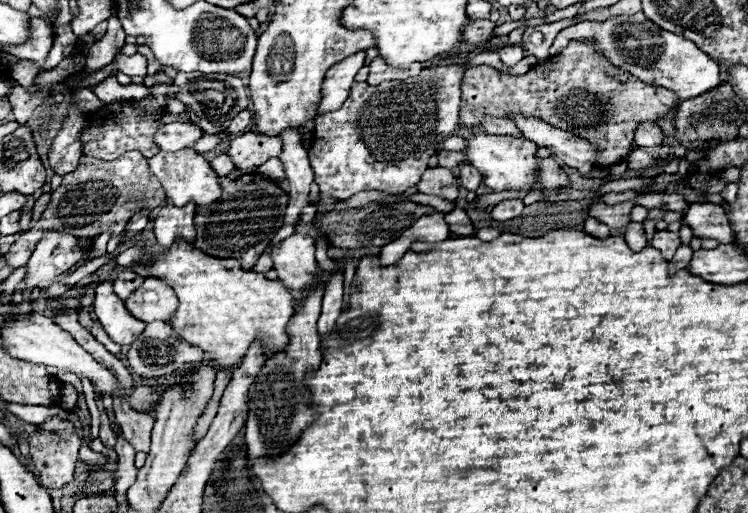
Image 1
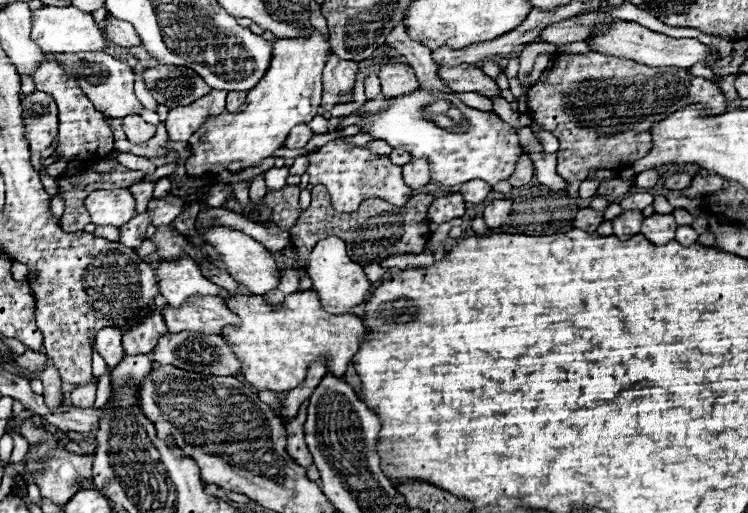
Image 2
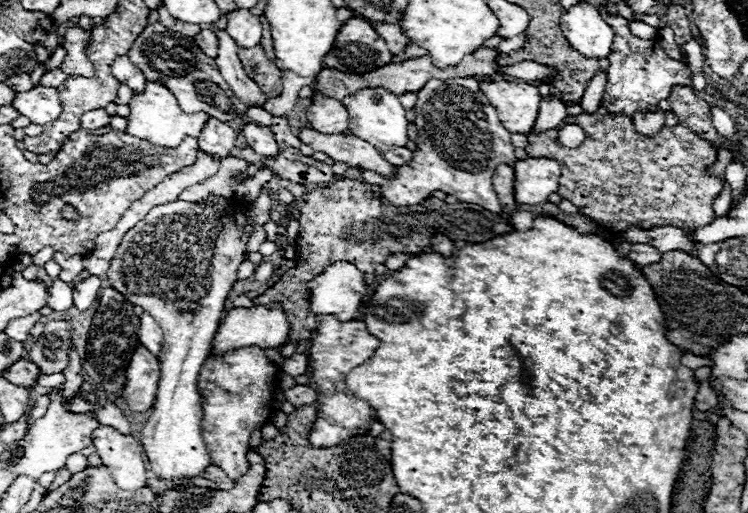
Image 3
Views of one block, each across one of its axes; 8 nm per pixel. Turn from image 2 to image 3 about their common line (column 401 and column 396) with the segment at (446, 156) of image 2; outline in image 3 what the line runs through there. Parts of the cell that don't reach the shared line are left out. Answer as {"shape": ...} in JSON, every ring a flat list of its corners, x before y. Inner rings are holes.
{"shape":[[364,88,362,92,354,92,352,96,342,98,342,104,348,110,348,118,350,118,348,130,354,136,370,142,378,150,392,150,398,146,406,146,408,142,406,110,402,108,398,96,394,96,392,92,386,92,384,88]]}

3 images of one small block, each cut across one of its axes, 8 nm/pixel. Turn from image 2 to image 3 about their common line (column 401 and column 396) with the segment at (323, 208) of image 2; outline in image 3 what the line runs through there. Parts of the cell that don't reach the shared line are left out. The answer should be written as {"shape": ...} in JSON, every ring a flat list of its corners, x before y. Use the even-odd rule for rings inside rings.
{"shape":[[344,178,326,188,314,188,306,194,306,202,300,208,298,216,300,232,296,238,296,266,290,268,280,282,268,288,264,294,254,298,254,304,280,302,290,320,288,342,292,340,310,340,318,328,318,316,310,310,310,296,306,282,314,280,324,272,328,264,338,260,356,264,362,272,368,266,384,264,392,254,420,254,422,248,430,246,430,234,442,232,452,242,486,242,494,236,510,234,512,226,494,212,486,212,474,204,446,204,438,198,426,198,416,206,392,206,386,198,374,196,366,190,366,184,360,180],[286,300,296,306,286,306]]}

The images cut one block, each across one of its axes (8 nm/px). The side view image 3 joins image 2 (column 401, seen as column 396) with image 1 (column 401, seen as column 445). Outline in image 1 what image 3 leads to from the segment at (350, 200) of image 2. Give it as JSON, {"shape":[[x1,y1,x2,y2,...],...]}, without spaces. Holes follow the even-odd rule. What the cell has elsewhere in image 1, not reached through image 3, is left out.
{"shape":[[446,60,436,68,422,70,420,76,414,76,412,80,388,80,388,84,378,84,376,88,366,82,354,82,348,100,338,110,320,114,314,120,314,138,318,140,312,140,308,156,310,164,314,164,314,182,320,188,320,198,334,196,338,200,348,200,362,190,400,194,416,186,422,172,428,168,428,158,438,152,438,146,458,126,462,76,464,68,454,60]]}

